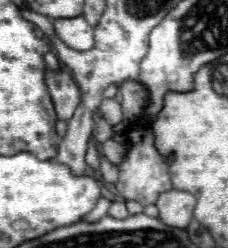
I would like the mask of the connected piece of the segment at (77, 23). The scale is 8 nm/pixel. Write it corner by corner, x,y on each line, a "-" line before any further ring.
84,16
54,20
54,30
58,38
74,50
90,50
94,44
94,28
84,20

